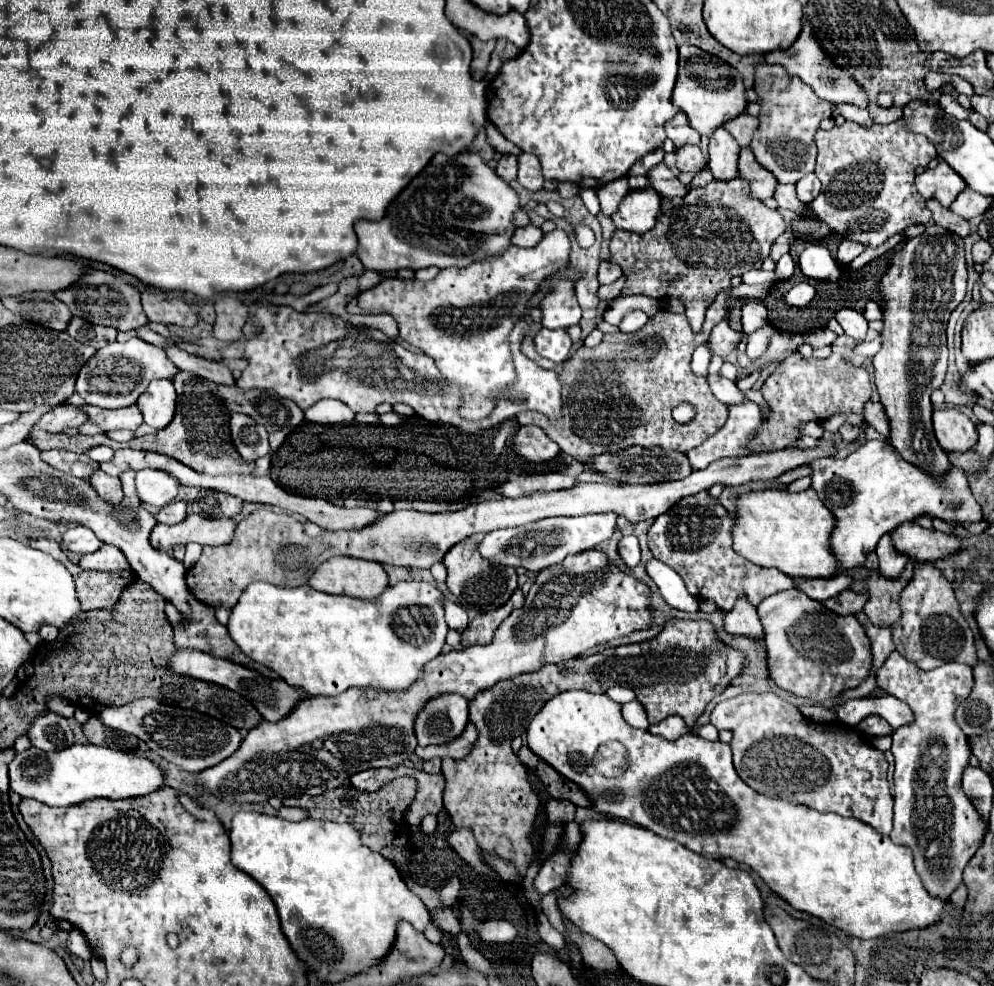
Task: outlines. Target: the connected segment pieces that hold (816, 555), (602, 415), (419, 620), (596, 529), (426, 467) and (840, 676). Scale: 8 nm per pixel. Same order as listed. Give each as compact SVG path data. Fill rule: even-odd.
M809 487L801 493L779 489L753 491L737 501L737 523L733 527L733 549L761 567L777 567L785 575L835 577L839 573L837 557L829 547L835 527L831 511Z
M741 283L739 287L731 287L727 291L721 291L717 299L711 303L705 315L705 323L701 333L691 333L691 327L687 323L685 315L671 313L669 309L657 311L643 329L637 333L609 333L603 337L603 341L597 347L581 347L573 357L569 357L563 363L563 369L559 373L563 381L563 419L559 429L555 431L557 441L561 441L561 451L571 455L573 459L581 463L589 463L595 455L603 453L617 453L621 449L627 449L631 445L639 447L661 447L665 451L689 451L703 443L709 435L717 433L723 425L725 419L729 417L727 405L717 401L707 385L705 377L697 377L691 371L691 355L697 345L705 343L709 339L711 329L725 319L731 301L735 299L765 299L769 293L769 287L765 285L745 285ZM687 401L695 407L695 417L689 423L677 423L673 419L673 409L681 403Z
M255 581L243 591L239 603L233 607L227 629L231 639L247 657L273 669L289 685L305 689L309 695L327 697L335 697L349 687L373 687L389 693L405 691L415 683L423 667L441 653L447 635L441 591L419 581L399 581L389 585L385 593L375 599L327 595L311 589L309 585L287 589Z
M599 513L581 517L551 517L533 521L529 525L505 527L487 533L477 545L477 551L481 553L483 559L489 559L497 565L519 565L527 571L541 571L553 563L561 563L567 555L581 553L609 539L615 529L615 519L617 519L615 513Z
M421 417L405 425L361 425L335 423L317 425L303 421L285 443L271 453L271 479L289 493L305 497L359 497L359 499L395 499L403 483L405 499L433 499L433 501L465 501L481 497L487 489L499 487L513 473L551 473L567 467L559 465L559 457L535 465L515 457L513 437L519 429L517 419L507 419L501 425L481 431L479 435L461 435L455 427L443 423L429 423Z
M797 589L781 591L777 595L771 595L769 599L763 599L757 607L757 613L759 613L761 625L765 629L769 679L773 679L779 689L783 689L795 697L805 697L815 703L825 703L825 701L837 697L841 691L855 689L869 675L871 645L869 645L863 625L857 621L855 615L841 617L841 615L829 611L823 603L807 597L805 593L801 593Z

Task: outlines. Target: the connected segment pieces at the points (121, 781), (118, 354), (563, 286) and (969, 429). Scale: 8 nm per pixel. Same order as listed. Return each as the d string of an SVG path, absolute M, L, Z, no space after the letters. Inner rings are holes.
M71 745L63 751L43 753L37 747L21 751L9 763L11 789L21 797L37 799L51 807L69 807L87 799L127 799L147 795L163 785L161 767L133 753L121 753L97 745Z
M137 337L127 343L109 343L99 349L81 369L77 377L77 393L85 399L85 403L103 407L103 409L121 409L129 407L137 401L141 391L147 389L151 379L171 379L177 375L177 367L165 357L161 347L153 347Z
M561 281L553 287L543 303L543 327L547 329L569 329L581 321L581 307L573 295L573 283Z
M935 409L933 429L939 445L951 451L969 451L977 443L977 425L959 409Z

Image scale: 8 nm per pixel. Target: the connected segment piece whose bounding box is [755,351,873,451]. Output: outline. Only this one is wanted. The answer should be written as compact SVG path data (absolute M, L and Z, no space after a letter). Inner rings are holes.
M795 351L767 377L761 393L771 407L771 415L763 421L755 443L763 451L775 451L789 447L797 437L801 437L797 425L803 421L823 421L833 413L855 413L863 417L863 407L871 399L873 389L869 371L845 361L839 353L831 353L827 359L805 359Z

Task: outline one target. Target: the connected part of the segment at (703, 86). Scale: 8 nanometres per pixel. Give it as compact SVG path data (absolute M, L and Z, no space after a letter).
M693 45L679 47L679 77L673 91L673 103L689 117L691 127L701 135L711 135L717 127L743 115L747 109L741 75L737 75L737 71L719 57L709 55Z

